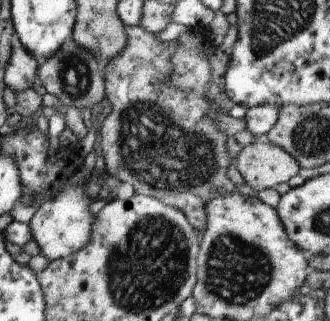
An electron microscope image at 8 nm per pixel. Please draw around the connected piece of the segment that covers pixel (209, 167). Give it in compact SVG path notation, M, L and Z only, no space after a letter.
M124 25L124 33L126 38L125 46L119 51L118 55L115 55L113 58L102 61L102 72L105 76L104 83L104 97L107 98L109 104L111 104L111 111L103 122L100 122L100 135L101 142L99 144L101 148L101 155L103 155L104 168L108 173L111 173L116 179L119 179L120 182L125 182L133 188L135 194L143 195L146 197L155 197L159 200L160 203L164 205L176 208L180 210L189 221L189 224L196 230L197 228L204 229L204 206L208 200L214 199L215 196L221 196L222 194L227 194L228 192L235 192L236 184L234 184L227 176L225 171L229 164L231 164L230 158L227 155L227 150L225 146L226 136L219 132L219 129L216 129L211 122L211 119L208 118L208 104L213 101L222 111L226 113L229 111L229 100L228 96L224 91L224 80L223 75L228 63L228 52L220 52L218 48L207 48L204 50L204 53L207 55L208 61L210 62L210 86L208 90L203 94L199 95L196 92L189 91L179 91L176 87L169 87L166 84L166 76L171 72L172 65L170 64L170 54L174 51L176 42L159 42L155 40L155 36L151 33L148 33L141 25L129 26Z

